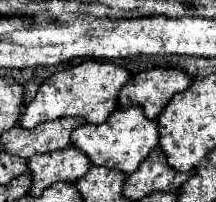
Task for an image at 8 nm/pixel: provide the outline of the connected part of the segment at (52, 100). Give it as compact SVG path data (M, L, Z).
M84 60L78 66L60 70L38 88L38 94L26 106L20 126L36 128L46 120L56 120L66 116L82 116L90 124L102 124L118 108L118 94L128 80L130 80L130 72L124 66L112 62L100 62L100 60Z

